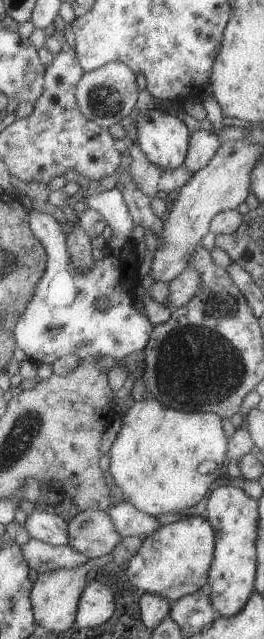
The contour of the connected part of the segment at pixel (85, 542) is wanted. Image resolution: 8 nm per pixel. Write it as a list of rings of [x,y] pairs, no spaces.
[[[79,511],[67,523],[68,545],[88,558],[113,552],[122,540],[107,511]]]

